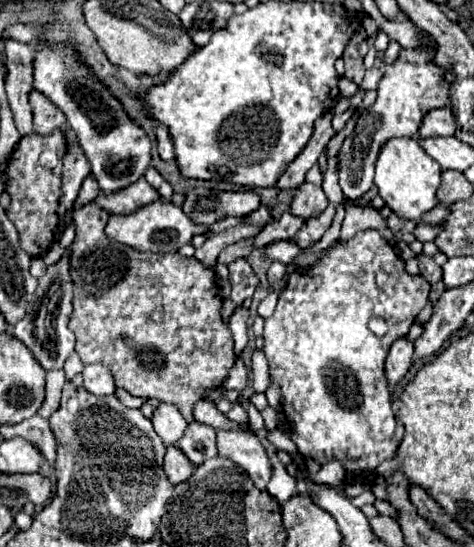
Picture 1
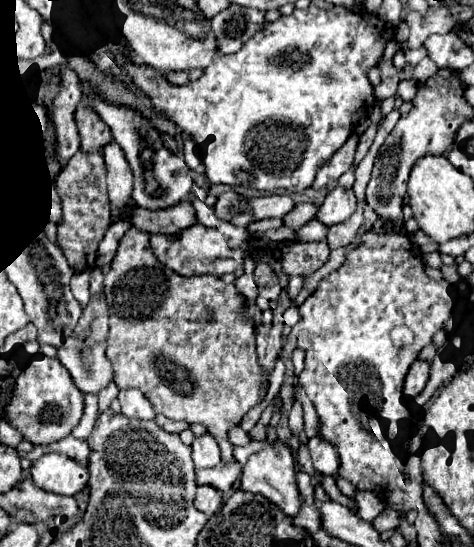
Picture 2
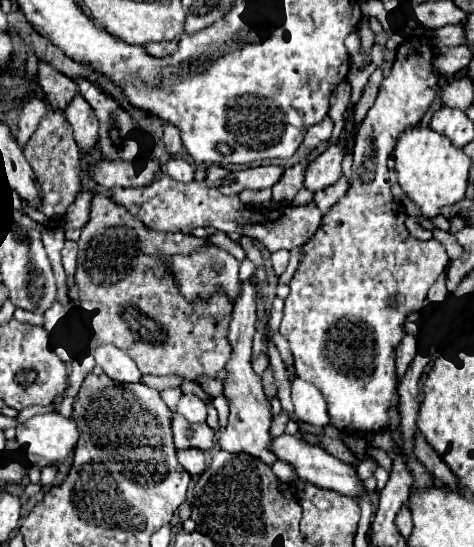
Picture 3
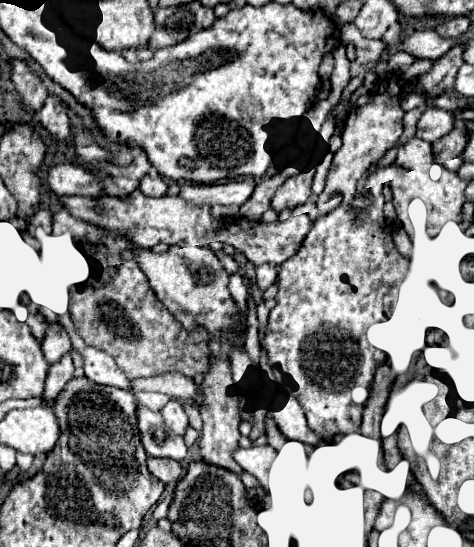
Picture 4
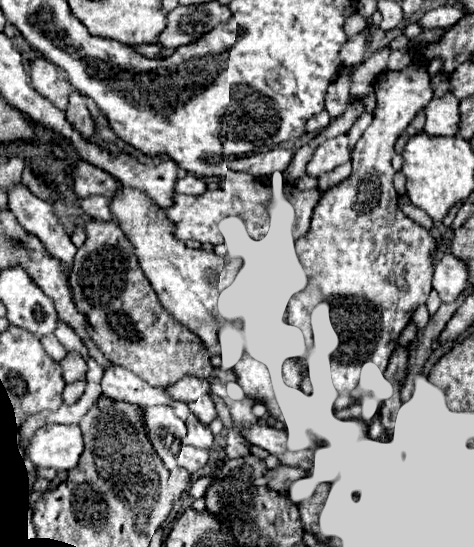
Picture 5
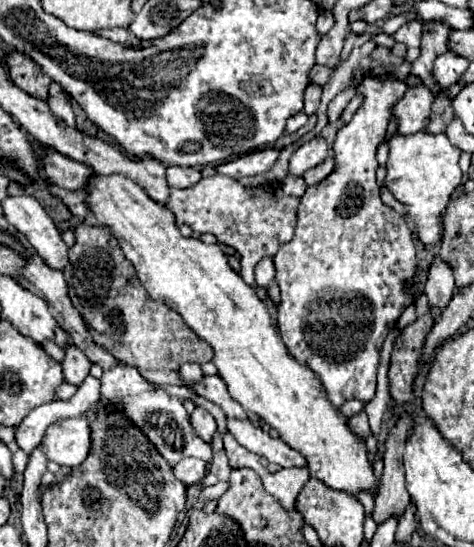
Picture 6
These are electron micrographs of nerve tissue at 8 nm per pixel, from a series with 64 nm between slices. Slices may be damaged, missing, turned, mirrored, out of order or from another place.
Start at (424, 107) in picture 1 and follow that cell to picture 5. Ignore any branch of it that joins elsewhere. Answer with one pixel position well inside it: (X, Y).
(362, 270)

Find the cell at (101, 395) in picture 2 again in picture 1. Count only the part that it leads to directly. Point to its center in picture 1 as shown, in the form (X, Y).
(74, 366)

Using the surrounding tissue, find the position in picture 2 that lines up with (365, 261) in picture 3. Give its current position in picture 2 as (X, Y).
(375, 295)

